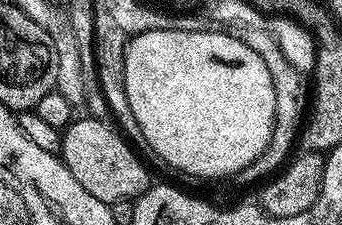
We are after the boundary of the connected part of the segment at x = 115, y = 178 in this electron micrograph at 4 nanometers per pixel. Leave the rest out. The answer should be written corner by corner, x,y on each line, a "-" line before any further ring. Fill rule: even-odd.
82,115
71,120
62,133
61,159
76,175
76,183
88,191
88,195
96,195
96,199
104,202
134,201
142,196
152,184
148,170
142,166
139,154
133,145
122,136
113,124
97,121
89,115

